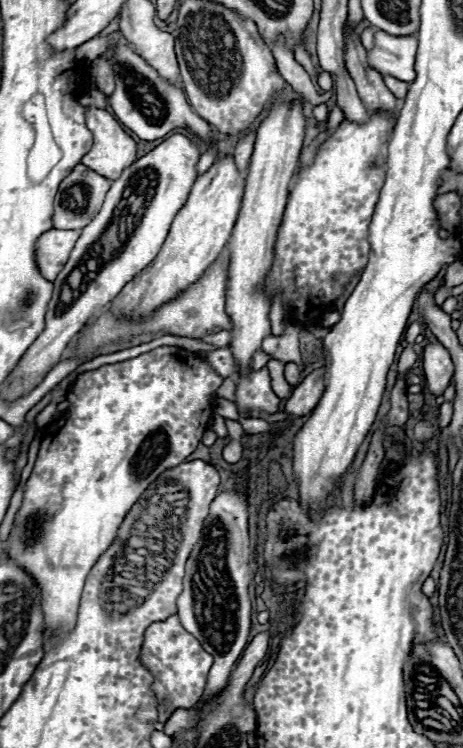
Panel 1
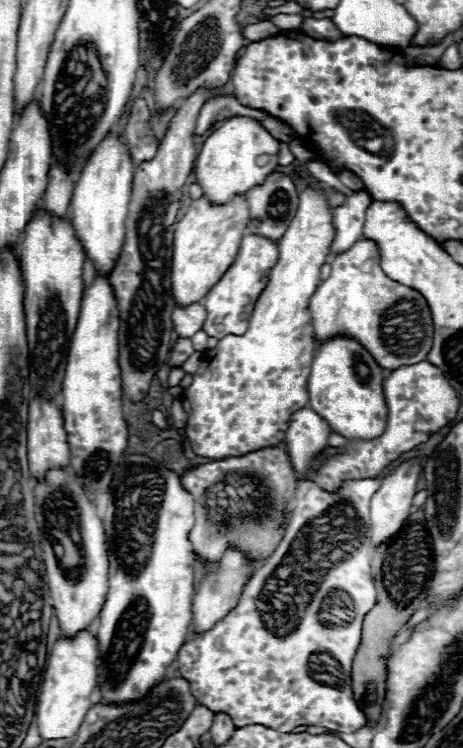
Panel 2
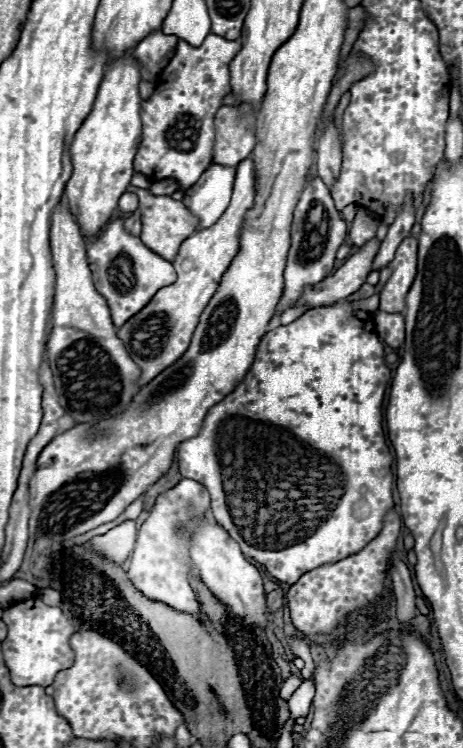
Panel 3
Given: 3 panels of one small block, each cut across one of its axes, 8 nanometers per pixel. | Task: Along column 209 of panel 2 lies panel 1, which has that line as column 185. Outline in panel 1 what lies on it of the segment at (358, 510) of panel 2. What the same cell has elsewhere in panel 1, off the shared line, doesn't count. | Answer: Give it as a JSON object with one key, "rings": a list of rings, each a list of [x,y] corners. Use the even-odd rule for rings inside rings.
{"rings":[[[172,614],[164,622],[154,622],[148,626],[140,660],[156,678],[152,690],[156,692],[158,704],[166,698],[170,700],[170,712],[164,712],[164,708],[160,706],[160,722],[168,720],[168,716],[176,708],[192,708],[204,694],[208,670],[212,666],[212,656],[200,648],[198,640],[190,632],[184,632],[176,614]]]}

